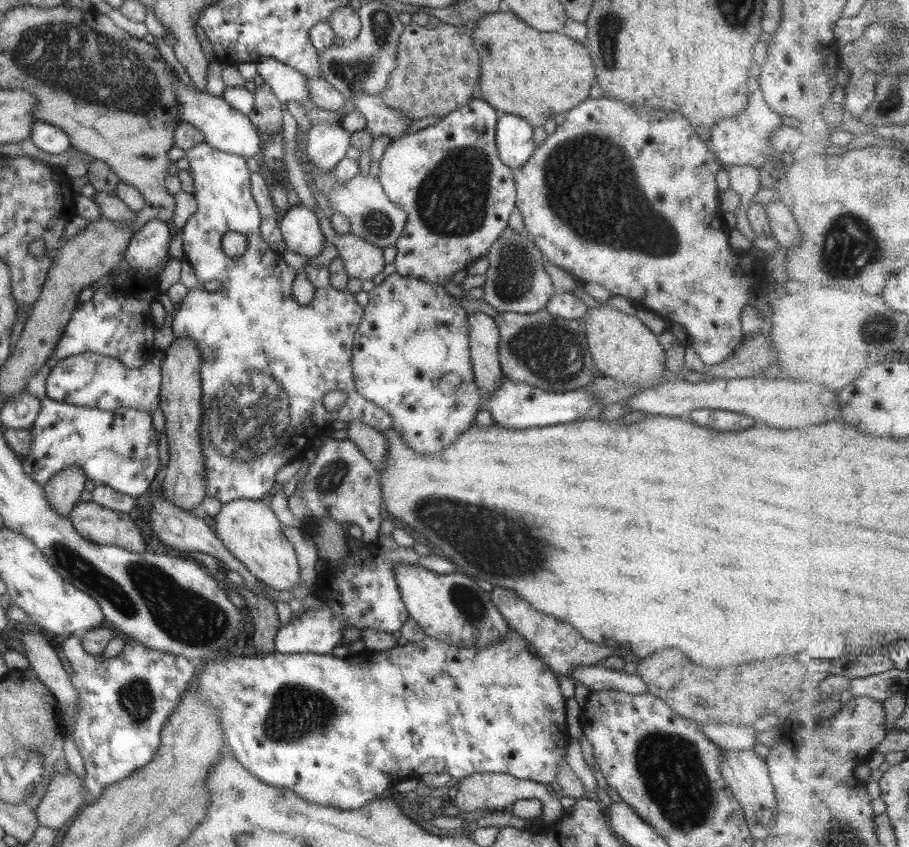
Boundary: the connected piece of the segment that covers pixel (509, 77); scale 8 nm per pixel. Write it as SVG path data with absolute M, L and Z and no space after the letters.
M504 8L497 13L481 17L477 24L471 27L470 37L480 60L480 95L475 97L487 101L498 114L519 115L535 128L543 126L547 120L553 119L555 114L569 112L588 98L589 88L596 76L584 42L574 41L558 31L539 32Z

